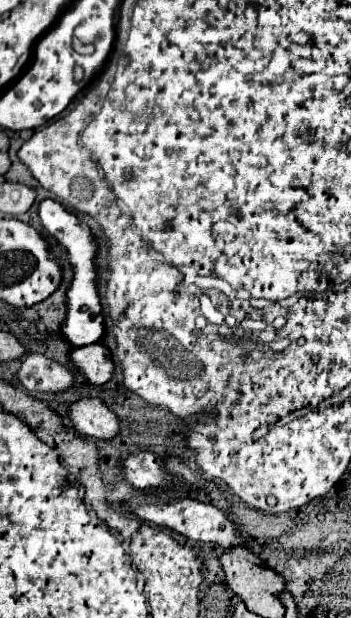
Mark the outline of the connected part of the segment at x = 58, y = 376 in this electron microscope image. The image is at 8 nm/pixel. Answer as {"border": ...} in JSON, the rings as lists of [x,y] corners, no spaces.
{"border":[[[29,354],[27,358],[23,358],[17,378],[21,380],[27,392],[55,392],[57,394],[57,392],[67,392],[75,386],[73,372],[67,366],[43,354]]]}

